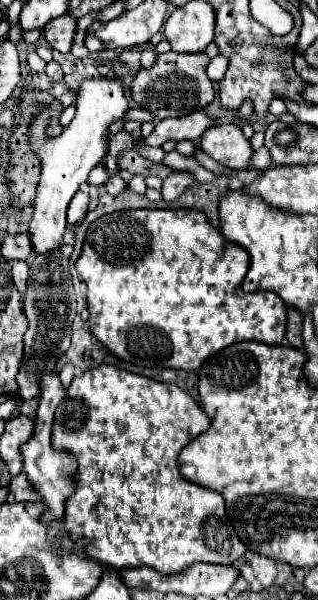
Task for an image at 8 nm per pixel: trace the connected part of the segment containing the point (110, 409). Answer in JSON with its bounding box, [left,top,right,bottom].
[53,364,247,575]

